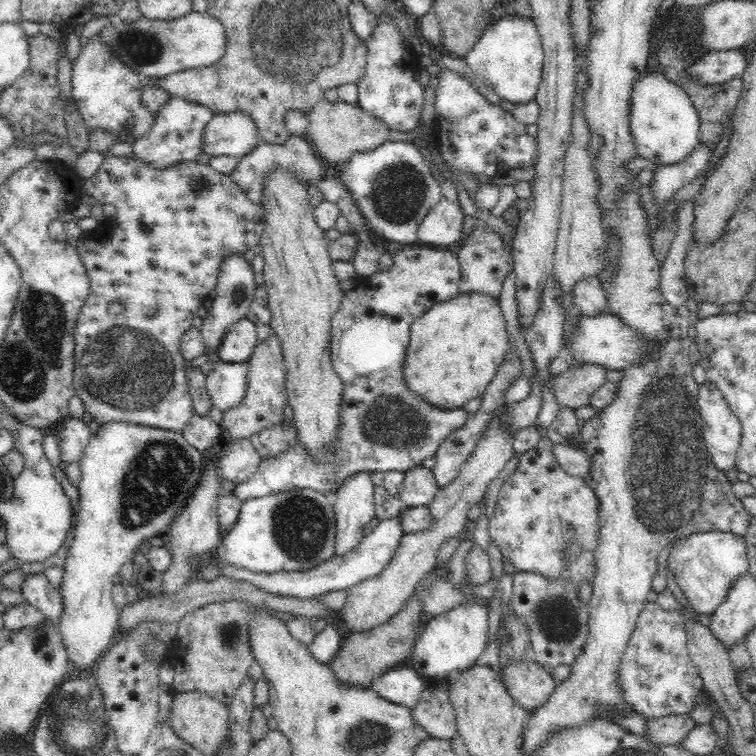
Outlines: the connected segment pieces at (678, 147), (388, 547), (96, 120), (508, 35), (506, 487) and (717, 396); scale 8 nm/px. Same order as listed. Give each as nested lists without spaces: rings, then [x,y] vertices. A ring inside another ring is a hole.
[[[657,72],[636,78],[632,88],[628,125],[638,156],[659,165],[676,164],[690,156],[700,145],[700,117],[683,88]]]
[[[400,514],[393,518],[380,520],[379,524],[364,535],[362,540],[350,551],[342,556],[334,556],[309,570],[294,570],[290,572],[278,571],[274,574],[257,574],[230,563],[224,563],[220,568],[220,575],[234,580],[246,581],[248,584],[276,596],[295,596],[296,598],[314,598],[328,592],[347,589],[366,578],[376,577],[392,560],[400,541],[404,536]]]
[[[97,34],[88,39],[72,63],[71,98],[89,131],[111,130],[118,142],[135,141],[147,134],[156,120],[156,113],[142,105],[143,86],[139,74],[114,56]],[[129,123],[134,126],[131,134],[126,130]]]
[[[507,15],[500,17],[483,30],[463,58],[484,86],[493,90],[501,100],[516,105],[535,100],[542,80],[544,51],[533,19]]]
[[[544,436],[534,448],[526,450],[524,454],[519,456],[519,460],[516,469],[513,474],[503,481],[499,495],[497,496],[497,502],[494,510],[494,517],[489,520],[488,524],[488,536],[490,540],[496,542],[502,557],[505,556],[510,559],[519,572],[538,572],[543,574],[546,579],[560,579],[560,581],[570,581],[574,587],[580,586],[580,582],[585,580],[593,582],[596,576],[595,565],[595,548],[597,545],[597,538],[599,536],[599,499],[594,494],[594,491],[588,486],[588,483],[583,478],[570,476],[565,470],[560,468],[560,465],[554,460],[552,452],[552,442]]]
[[[708,380],[699,384],[697,394],[697,405],[702,419],[703,440],[706,443],[707,451],[712,457],[714,467],[718,470],[726,471],[735,466],[737,452],[742,439],[742,426],[738,417],[728,406],[724,395],[713,382]]]

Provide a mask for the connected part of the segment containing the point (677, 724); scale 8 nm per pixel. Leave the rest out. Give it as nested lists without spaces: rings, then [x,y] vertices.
[[[673,714],[667,717],[647,718],[646,725],[648,725],[648,735],[655,746],[673,745],[681,743],[686,734],[696,726],[696,722],[688,715]]]

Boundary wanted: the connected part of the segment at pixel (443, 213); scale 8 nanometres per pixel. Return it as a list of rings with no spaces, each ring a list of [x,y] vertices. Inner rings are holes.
[[[442,196],[440,202],[437,202],[426,213],[426,216],[420,222],[417,230],[417,240],[422,244],[432,244],[432,246],[452,246],[462,242],[465,236],[462,233],[464,230],[464,211],[460,205],[448,201]]]

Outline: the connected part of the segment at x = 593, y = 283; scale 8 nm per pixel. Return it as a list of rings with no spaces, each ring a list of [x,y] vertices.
[[[588,275],[575,282],[572,287],[572,303],[584,316],[598,316],[608,313],[608,299],[602,289],[598,275]]]

